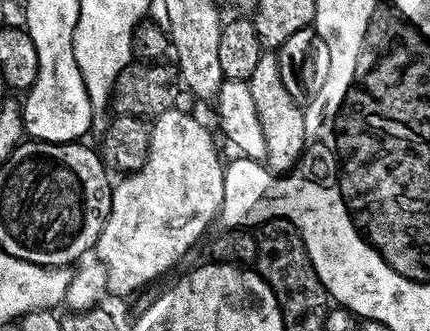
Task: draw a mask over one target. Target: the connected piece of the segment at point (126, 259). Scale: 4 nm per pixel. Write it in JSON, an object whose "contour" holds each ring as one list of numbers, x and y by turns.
{"contour":[[175,106,169,108,164,114,153,117,152,127,150,130,150,149,148,158,140,170,123,175,122,180,113,185,110,194,110,213,104,222,104,230,100,230,100,238,96,245,96,259,99,264,106,267,106,291,112,297,128,296,137,288,142,288,145,284,162,276,205,232,210,223,215,223,218,212,222,209,222,199,224,198,224,160,218,157,218,148,214,145,214,140,210,137,210,132,194,116,189,116,186,112,181,112,181,107]]}

